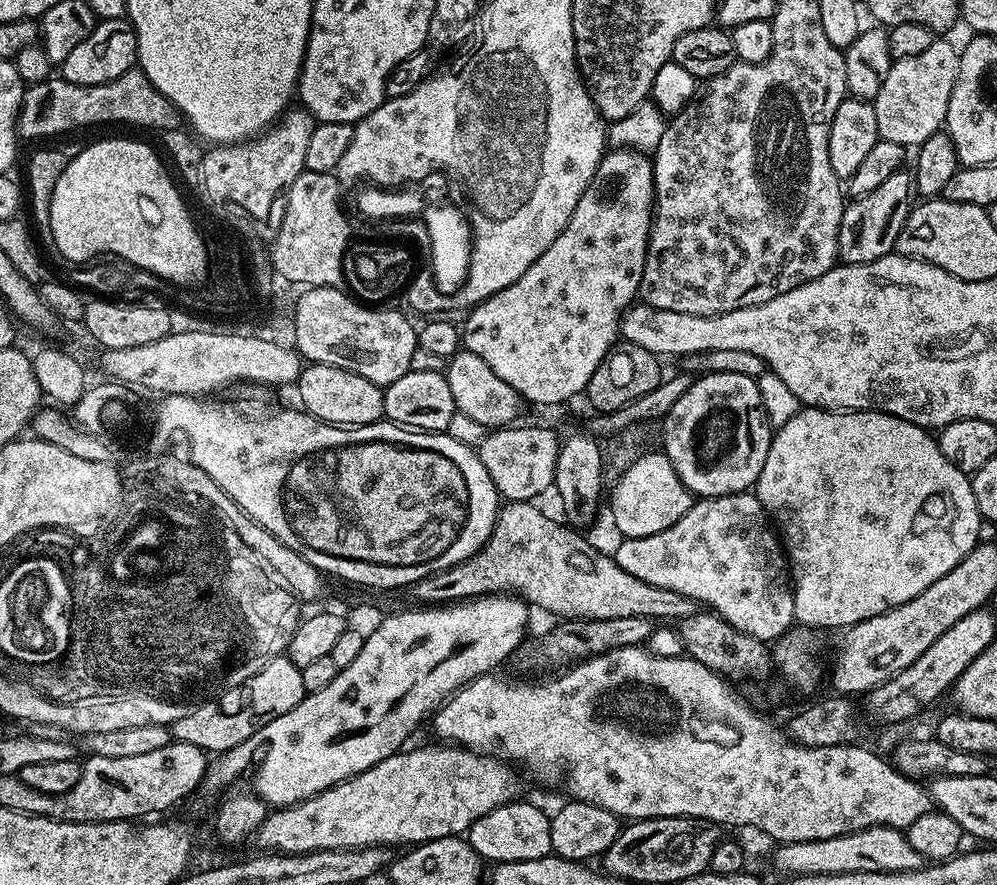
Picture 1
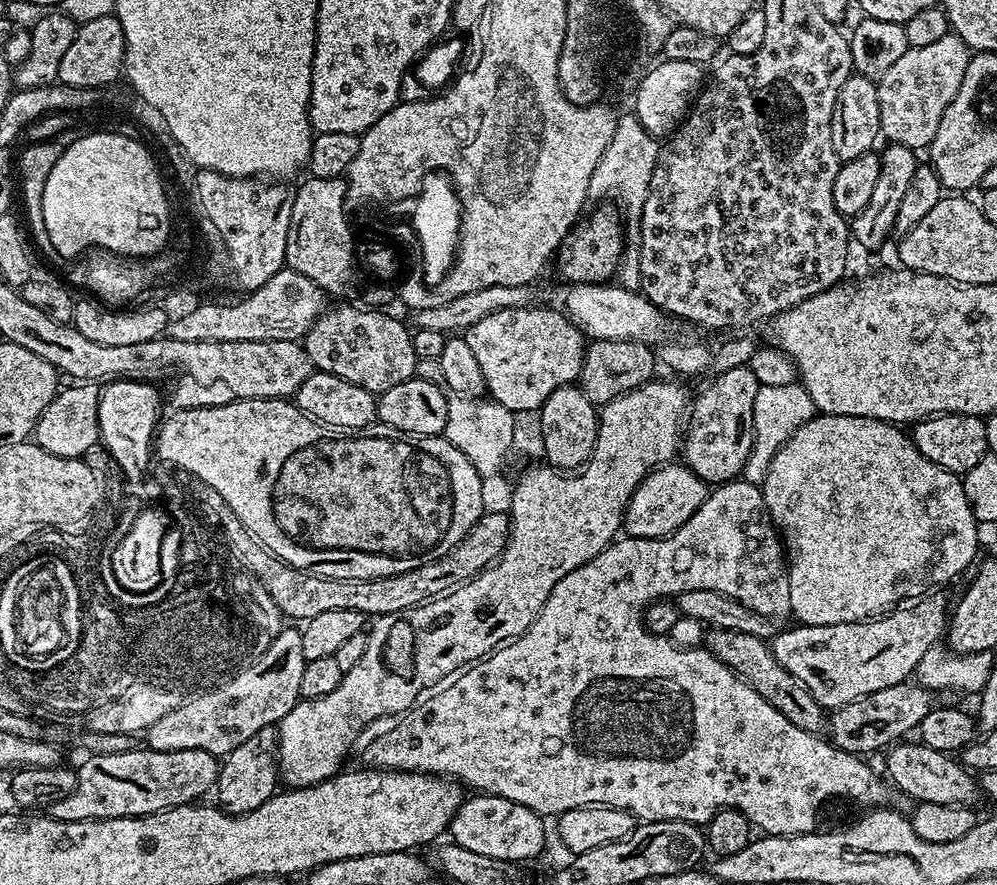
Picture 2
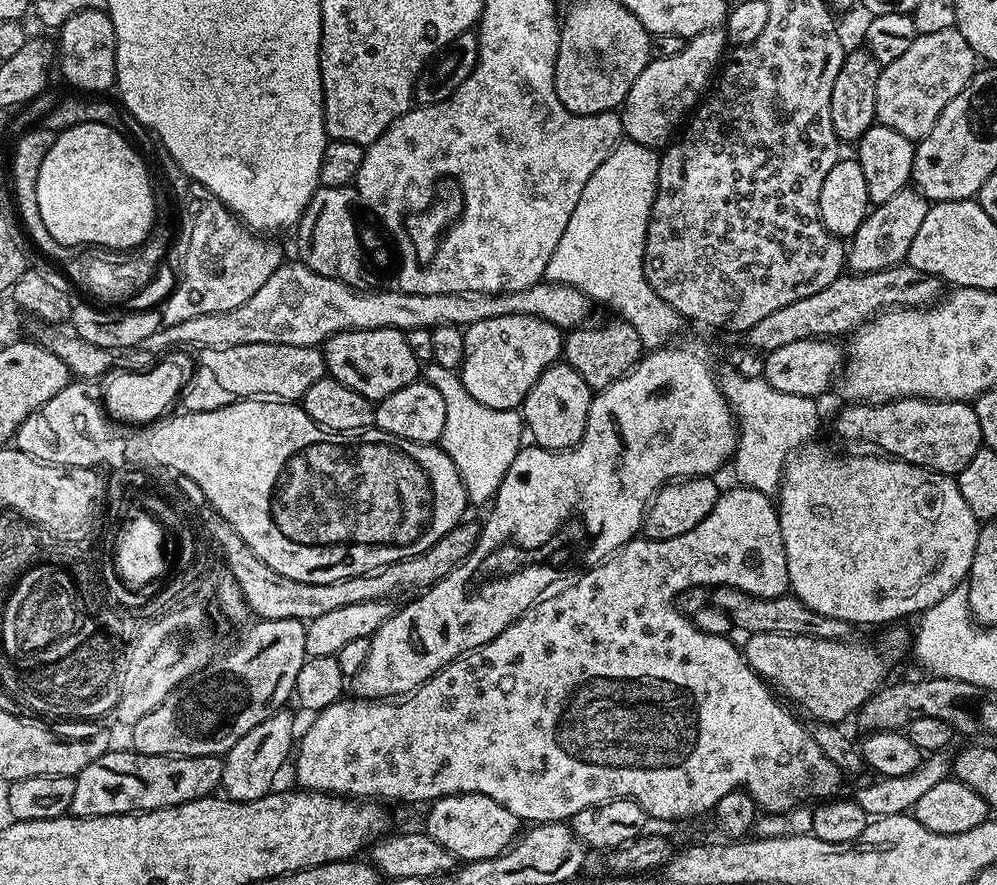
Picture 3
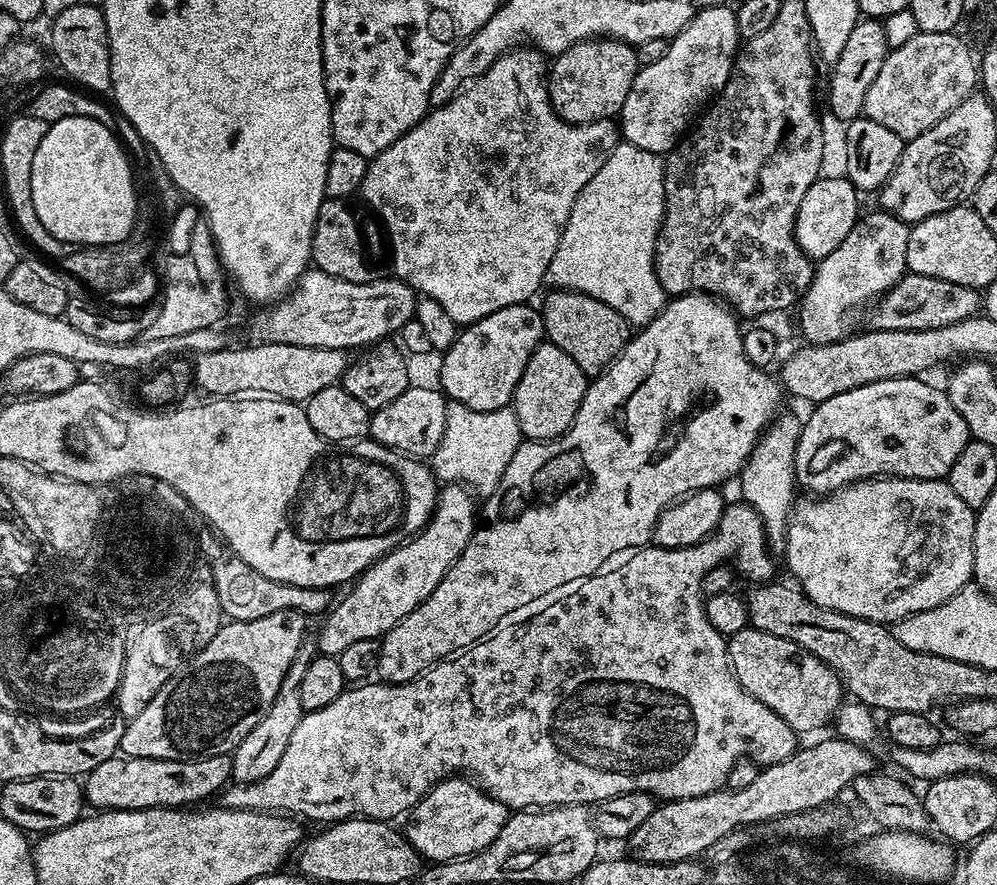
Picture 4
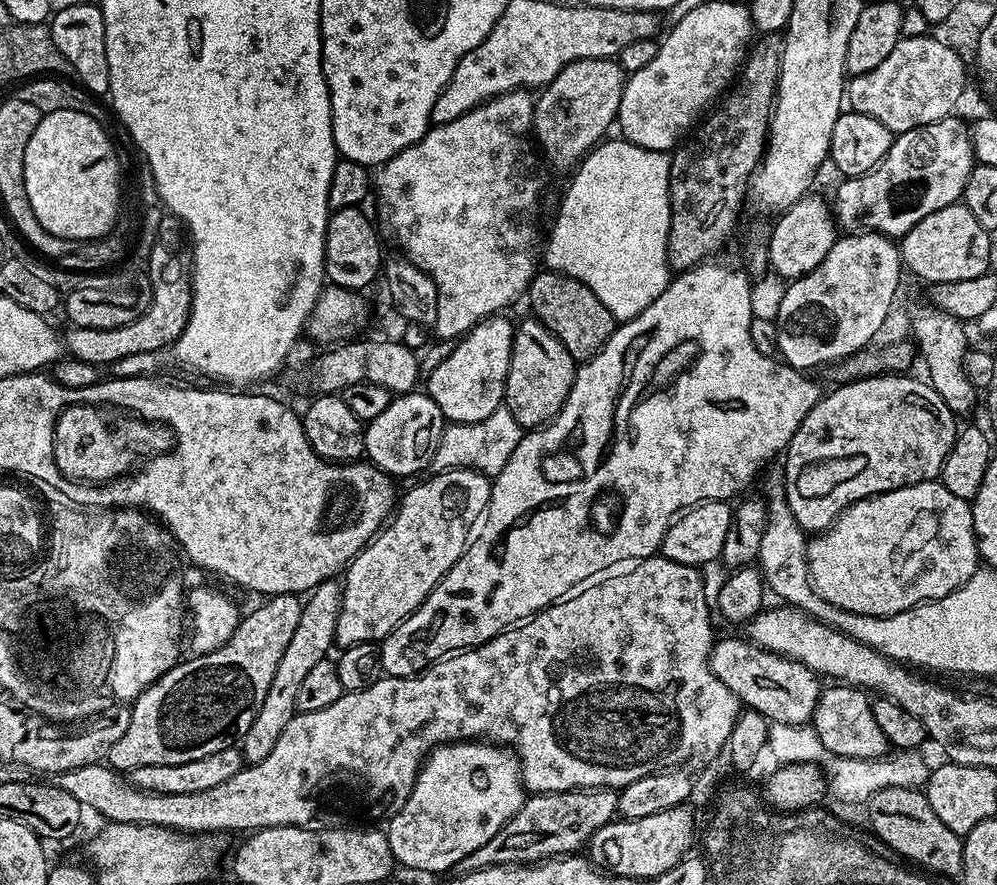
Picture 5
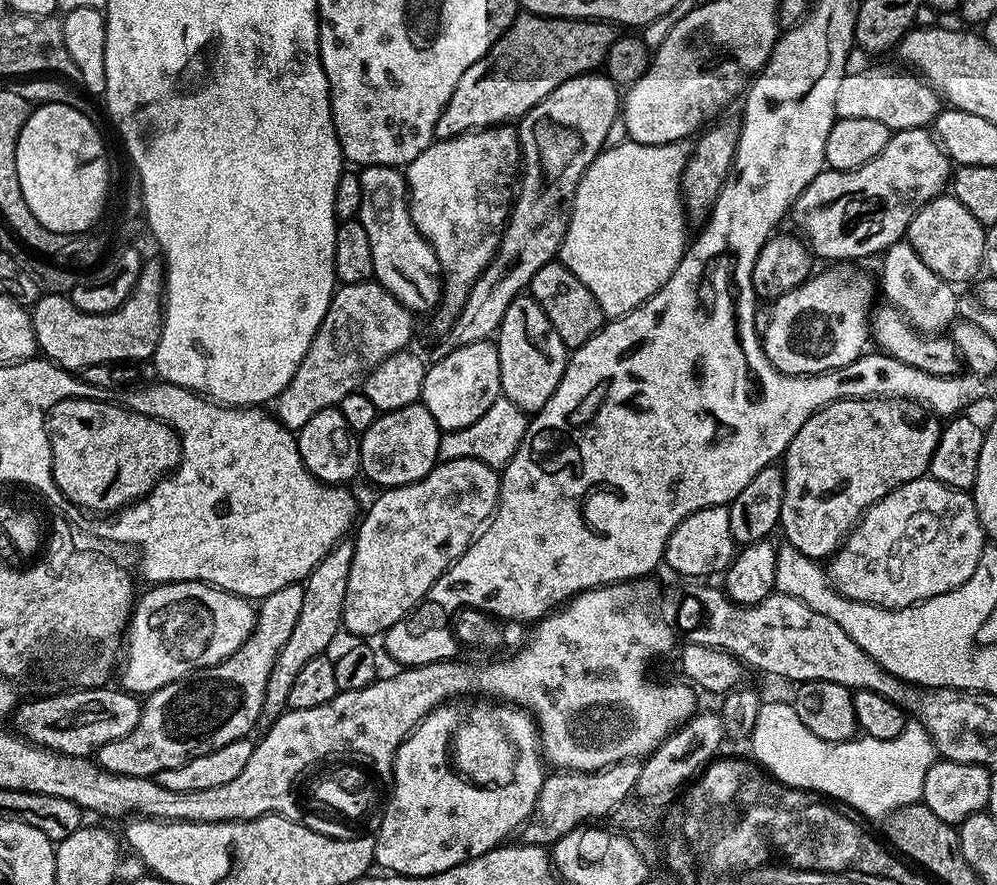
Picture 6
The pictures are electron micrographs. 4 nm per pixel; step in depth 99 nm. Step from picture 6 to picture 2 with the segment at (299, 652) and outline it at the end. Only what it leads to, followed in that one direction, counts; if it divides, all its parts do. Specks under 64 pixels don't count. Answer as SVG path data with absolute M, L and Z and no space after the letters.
M275 727L258 730L258 734L246 738L242 746L223 757L220 774L216 777L214 796L217 796L219 807L232 816L243 812L258 810L278 791L278 732Z

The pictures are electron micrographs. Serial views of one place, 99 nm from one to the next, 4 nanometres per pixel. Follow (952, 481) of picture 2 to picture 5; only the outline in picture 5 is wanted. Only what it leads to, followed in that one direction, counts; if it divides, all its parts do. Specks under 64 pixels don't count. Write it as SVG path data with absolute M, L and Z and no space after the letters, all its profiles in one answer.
M927 480L921 484L911 484L898 490L880 492L876 496L867 496L865 500L854 502L834 523L823 532L813 535L807 541L808 551L808 578L826 602L838 606L847 612L854 614L866 614L867 616L889 616L898 614L902 610L910 610L919 604L927 604L930 600L937 600L946 594L950 594L955 588L961 588L964 583L974 575L978 567L978 553L976 551L976 535L972 525L972 510L969 501L958 498L946 490L946 486L936 480Z

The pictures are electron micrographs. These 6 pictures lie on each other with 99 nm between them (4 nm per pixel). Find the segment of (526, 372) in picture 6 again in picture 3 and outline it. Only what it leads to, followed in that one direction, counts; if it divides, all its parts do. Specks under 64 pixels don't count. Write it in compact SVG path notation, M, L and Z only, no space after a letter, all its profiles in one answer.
M565 362L550 365L538 382L534 382L522 405L524 426L531 443L537 448L551 448L553 452L573 448L586 430L593 395L592 388L571 365Z

